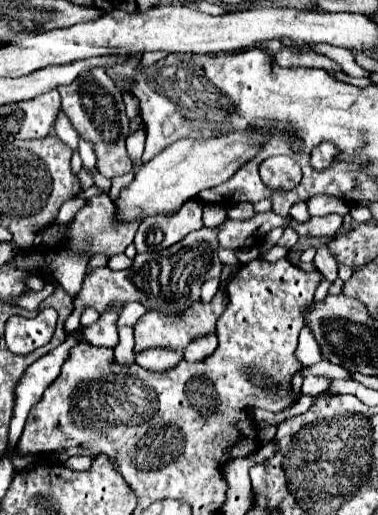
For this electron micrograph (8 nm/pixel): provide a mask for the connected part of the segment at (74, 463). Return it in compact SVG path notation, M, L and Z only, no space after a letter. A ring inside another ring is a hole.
M75 455L70 457L64 465L72 470L86 471L89 470L92 464L92 458L87 456Z

